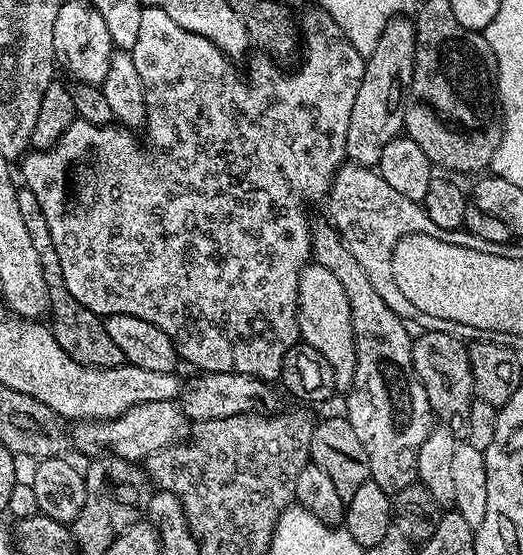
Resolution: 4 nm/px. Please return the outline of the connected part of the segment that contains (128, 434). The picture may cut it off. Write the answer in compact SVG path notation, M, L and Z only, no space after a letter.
M178 401L146 402L129 408L121 416L106 420L83 420L70 431L74 449L86 456L99 456L104 452L115 454L130 462L142 463L150 454L161 452L188 437L189 419Z

